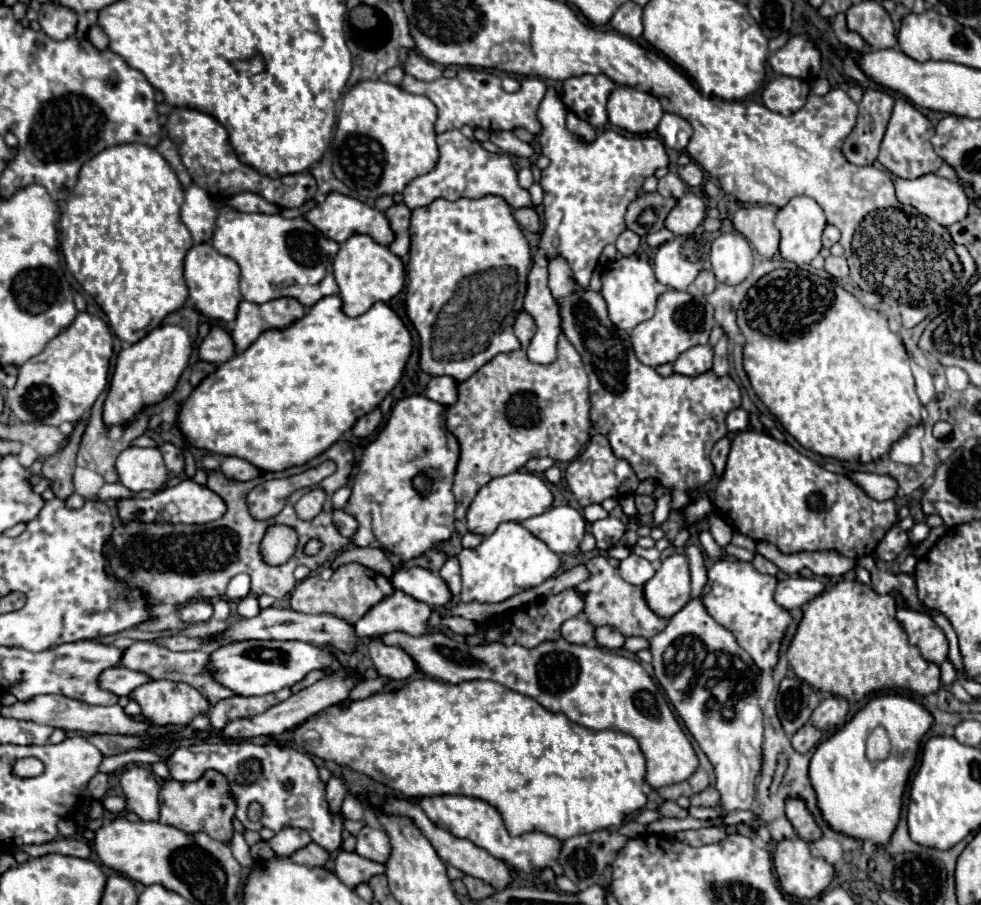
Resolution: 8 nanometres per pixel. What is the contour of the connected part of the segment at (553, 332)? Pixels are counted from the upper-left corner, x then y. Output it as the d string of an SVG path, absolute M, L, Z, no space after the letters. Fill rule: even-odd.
M535 256L533 258L533 268L529 272L529 282L527 282L527 294L525 294L525 302L523 302L523 310L527 314L531 314L531 318L535 320L537 332L531 338L531 344L527 348L527 356L531 362L535 364L551 364L557 356L557 338L563 332L561 328L561 316L559 316L559 304L555 302L549 286L547 286L547 266L549 266L549 256Z

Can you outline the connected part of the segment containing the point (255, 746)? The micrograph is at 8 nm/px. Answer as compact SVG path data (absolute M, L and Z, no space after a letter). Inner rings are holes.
M197 742L191 746L179 746L167 760L171 778L179 782L193 782L205 770L219 770L231 784L231 792L237 798L237 818L247 830L271 828L279 832L281 828L293 826L307 830L311 840L327 852L341 848L343 816L331 814L325 800L325 784L319 780L317 766L313 760L295 748L281 748L273 742ZM259 802L263 806L263 816L259 822L247 818L247 806Z

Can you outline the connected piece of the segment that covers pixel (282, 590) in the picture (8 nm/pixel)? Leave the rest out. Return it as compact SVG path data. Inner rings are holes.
M339 440L337 444L333 444L331 448L327 448L323 454L319 454L317 458L313 458L307 466L303 468L313 468L319 466L325 460L333 460L337 464L335 474L331 474L329 478L321 480L317 484L317 488L325 490L327 498L323 504L323 510L319 516L315 516L309 522L303 522L297 518L293 504L307 494L311 488L303 488L297 490L289 496L287 506L281 510L279 516L271 518L271 520L255 520L251 518L249 510L247 510L247 492L253 488L253 484L261 484L263 480L269 478L283 478L289 474L299 472L297 470L283 470L283 472L263 472L259 478L255 480L247 480L247 482L239 482L239 480L231 480L225 478L219 470L209 472L207 476L207 486L217 492L225 504L227 504L227 512L223 518L203 524L203 526L185 526L185 524L169 524L169 522L121 522L119 516L113 518L113 534L111 538L105 542L103 554L105 554L105 572L111 580L119 580L125 582L129 588L139 588L147 600L147 604L187 604L191 600L211 600L217 596L225 596L227 584L235 574L249 574L251 578L251 592L255 596L261 594L269 594L273 598L283 598L293 590L293 570L299 564L309 566L311 570L321 568L331 556L335 556L339 550L343 550L349 540L345 536L341 536L337 532L337 528L333 526L331 520L331 496L337 488L345 486L349 480L349 472L353 468L353 448L349 442ZM269 524L289 524L293 528L297 528L299 534L299 548L297 548L297 556L293 556L293 560L289 560L289 564L283 564L281 568L269 568L269 564L265 564L259 556L259 542L261 536L265 534L265 528ZM317 538L319 542L323 542L323 548L315 554L315 556L305 556L303 548L305 544Z

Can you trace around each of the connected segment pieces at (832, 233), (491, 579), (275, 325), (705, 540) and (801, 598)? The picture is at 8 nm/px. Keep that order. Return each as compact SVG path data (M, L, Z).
M827 224L823 230L823 248L831 248L835 242L839 242L839 236L841 236L839 230L833 228L831 224Z
M517 522L501 524L493 534L485 536L477 548L463 548L457 554L461 564L463 588L461 602L481 602L493 604L503 602L521 590L539 586L547 578L551 578L559 568L559 556L549 550L539 538L535 538L527 528Z
M279 298L265 304L251 304L243 300L239 304L237 320L231 330L231 338L237 350L247 350L261 332L283 330L305 316L305 308L293 298Z
M705 530L705 532L701 532L701 536L699 536L699 540L701 540L701 546L703 546L703 552L709 556L709 558L723 558L723 552L721 552L721 548L715 544L715 540L711 538L711 534Z
M787 578L781 580L777 586L775 600L787 610L805 606L813 598L817 598L825 590L825 584L817 578Z

